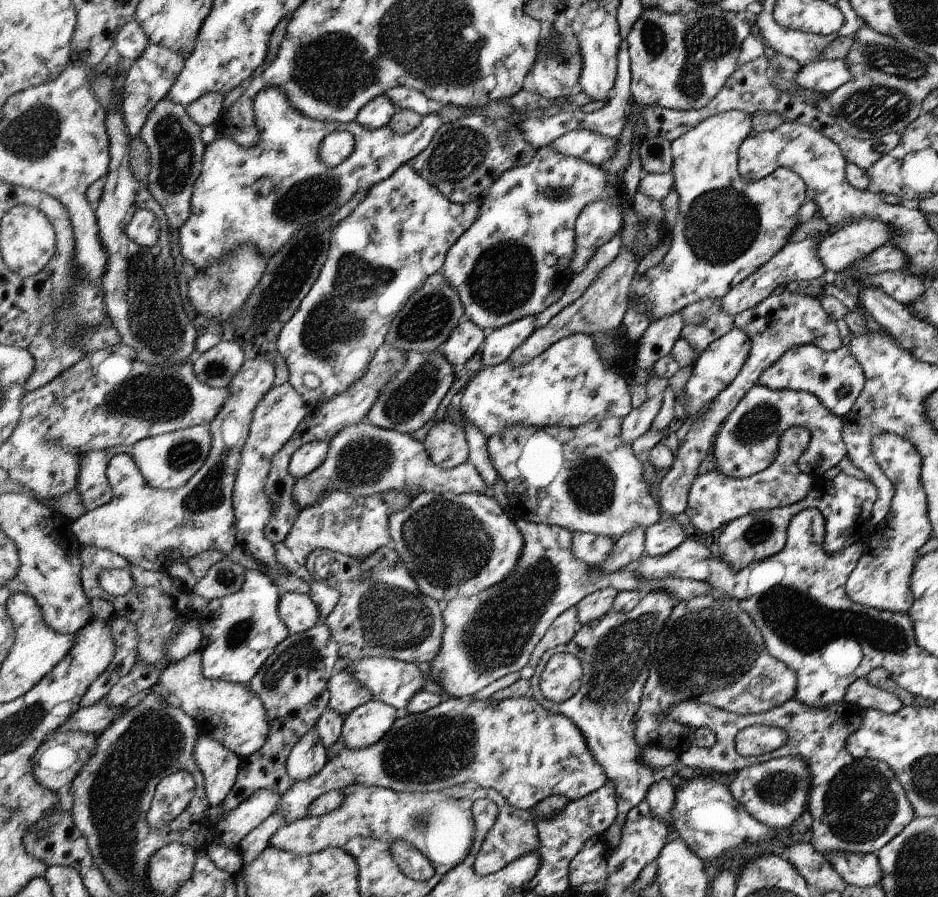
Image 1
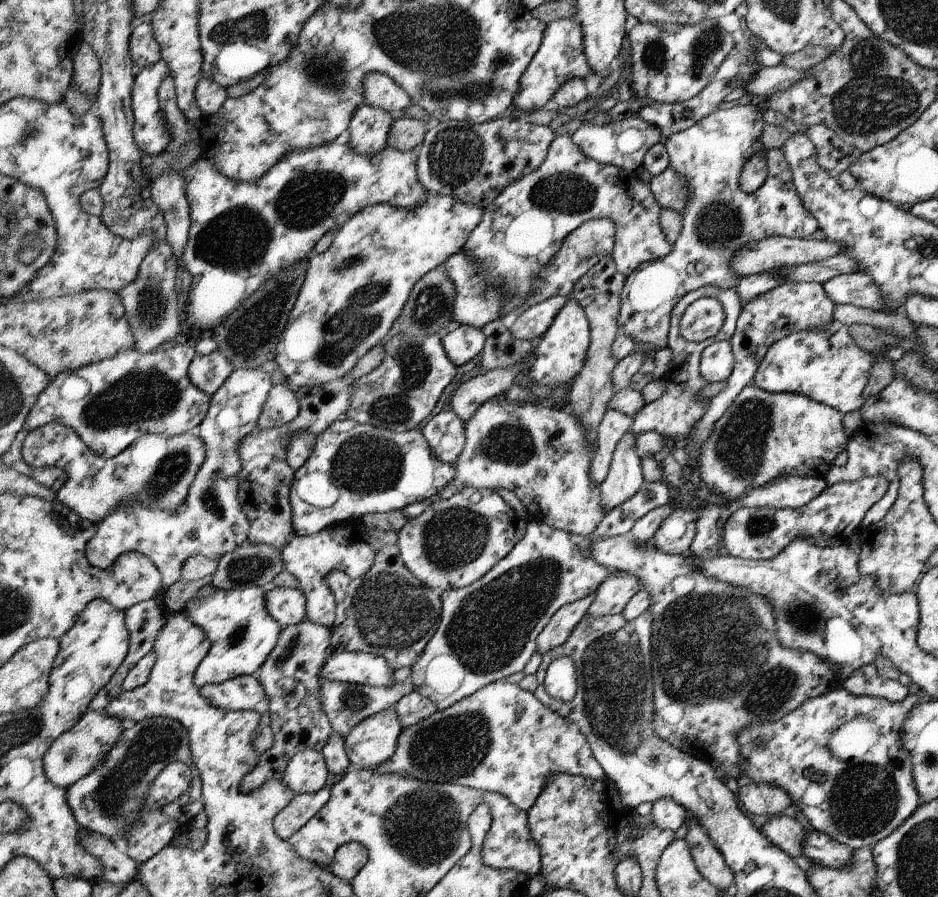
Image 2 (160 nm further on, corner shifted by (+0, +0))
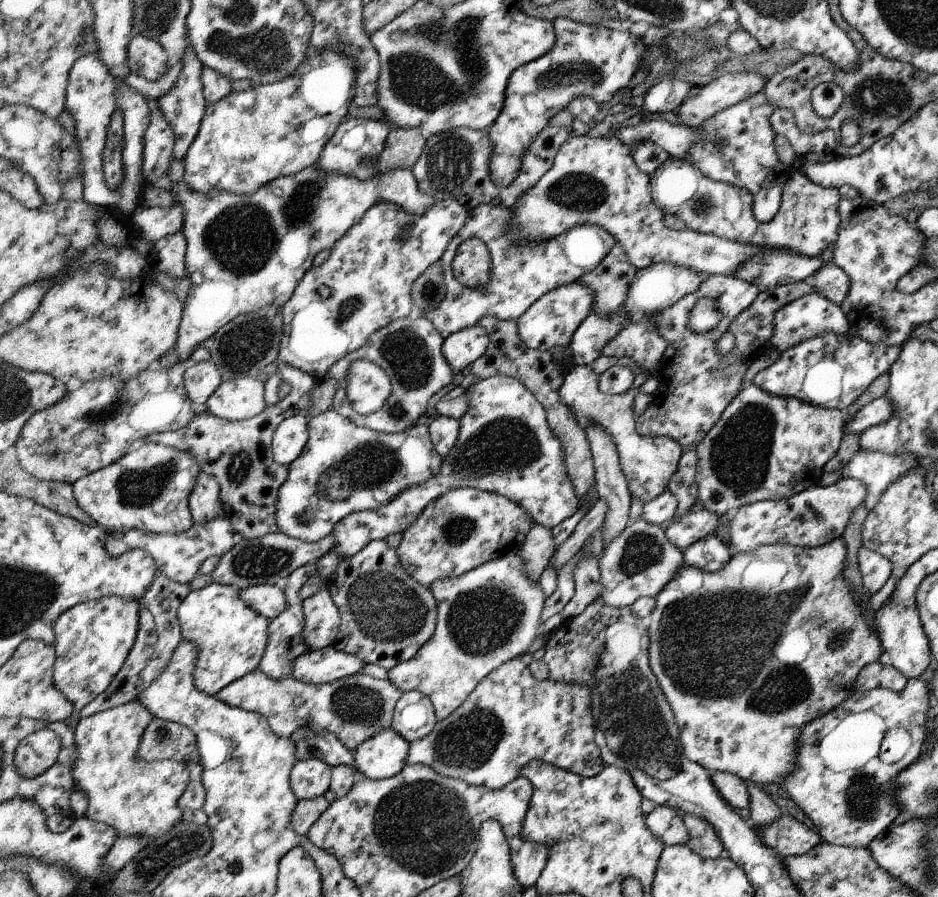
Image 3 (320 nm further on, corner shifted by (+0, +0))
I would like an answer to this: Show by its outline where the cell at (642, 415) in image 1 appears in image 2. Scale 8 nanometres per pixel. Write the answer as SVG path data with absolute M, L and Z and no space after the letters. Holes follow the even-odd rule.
M628 430L617 442L606 480L599 486L601 507L606 515L632 498L645 481L634 437Z

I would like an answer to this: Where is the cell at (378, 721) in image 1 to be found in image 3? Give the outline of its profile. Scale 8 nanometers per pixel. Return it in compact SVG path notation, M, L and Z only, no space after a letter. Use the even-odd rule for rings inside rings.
M390 726L357 747L355 768L360 776L387 779L406 766L408 753L409 742Z

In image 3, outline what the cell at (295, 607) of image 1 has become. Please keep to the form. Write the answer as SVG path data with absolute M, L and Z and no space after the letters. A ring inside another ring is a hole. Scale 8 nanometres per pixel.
M261 584L246 587L239 591L239 597L251 609L267 617L269 621L276 618L287 605L281 585Z

